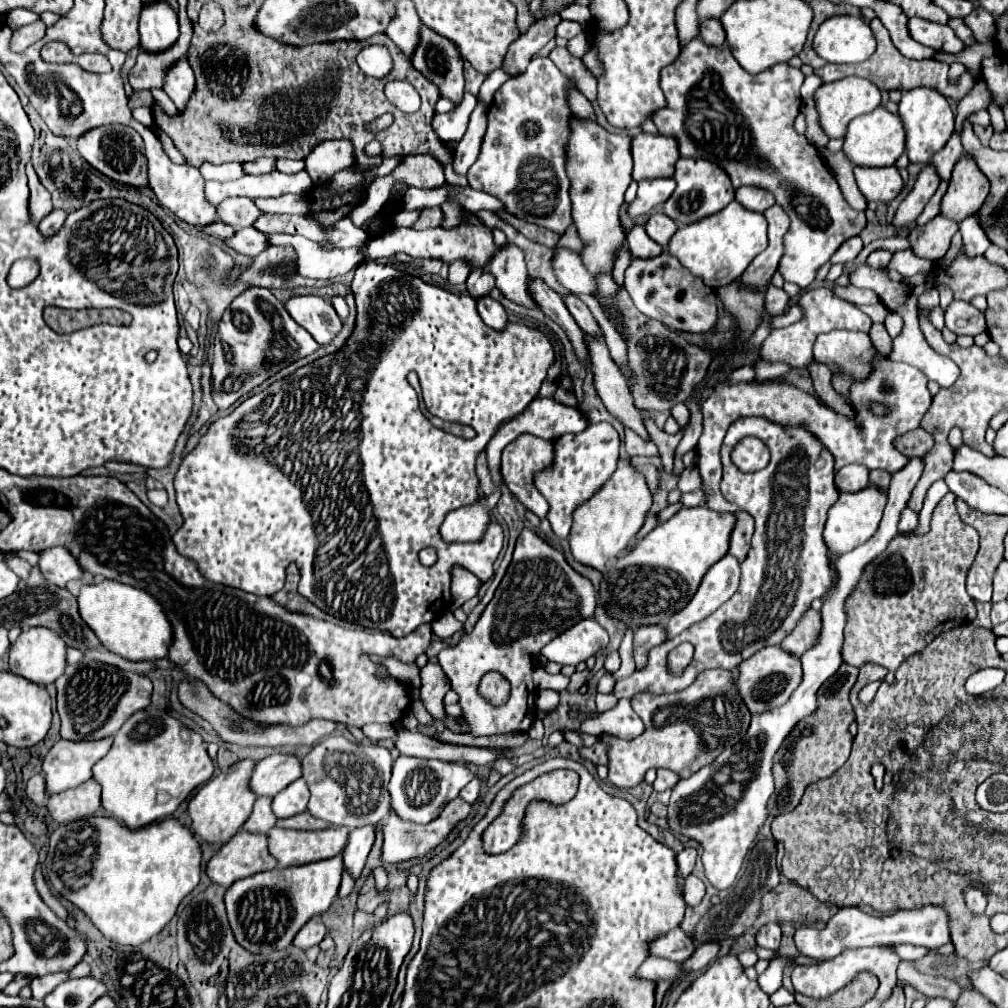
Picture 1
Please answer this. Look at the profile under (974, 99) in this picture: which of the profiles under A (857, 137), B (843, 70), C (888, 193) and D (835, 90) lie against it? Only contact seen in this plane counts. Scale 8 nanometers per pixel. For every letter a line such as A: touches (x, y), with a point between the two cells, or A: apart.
A: apart
B: touches (969, 92)
C: apart
D: apart

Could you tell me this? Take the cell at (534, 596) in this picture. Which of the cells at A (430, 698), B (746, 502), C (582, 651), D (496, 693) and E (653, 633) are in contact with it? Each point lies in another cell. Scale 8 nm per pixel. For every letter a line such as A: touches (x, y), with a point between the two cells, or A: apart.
A: touches (445, 675)
B: apart
C: touches (564, 631)
D: touches (487, 698)
E: apart

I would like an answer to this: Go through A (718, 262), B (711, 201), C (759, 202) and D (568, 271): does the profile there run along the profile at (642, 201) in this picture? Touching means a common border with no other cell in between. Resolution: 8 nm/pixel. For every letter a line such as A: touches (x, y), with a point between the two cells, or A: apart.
A: apart
B: touches (672, 193)
C: apart
D: apart

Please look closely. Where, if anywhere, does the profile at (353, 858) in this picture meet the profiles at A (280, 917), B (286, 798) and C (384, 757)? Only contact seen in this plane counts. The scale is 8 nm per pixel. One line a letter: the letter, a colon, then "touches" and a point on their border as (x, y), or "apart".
A: touches (342, 861)
B: apart
C: touches (363, 825)

